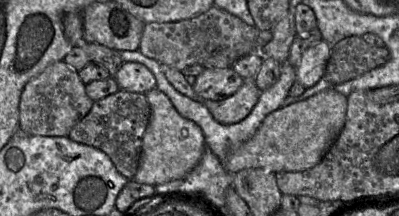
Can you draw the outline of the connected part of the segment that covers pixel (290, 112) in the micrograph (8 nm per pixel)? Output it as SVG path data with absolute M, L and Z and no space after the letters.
M326 89L305 100L281 106L263 119L249 140L229 154L224 168L231 174L249 168L261 168L276 174L316 166L343 129L347 106L347 97L335 89Z

